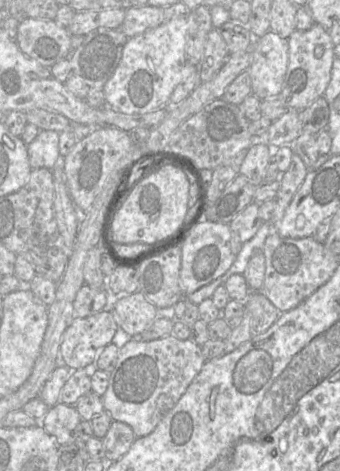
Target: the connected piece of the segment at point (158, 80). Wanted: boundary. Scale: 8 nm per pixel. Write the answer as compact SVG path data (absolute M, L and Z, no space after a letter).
M182 16L128 38L116 69L102 88L105 104L125 114L145 114L166 107L174 89L183 80L187 29L187 16Z

